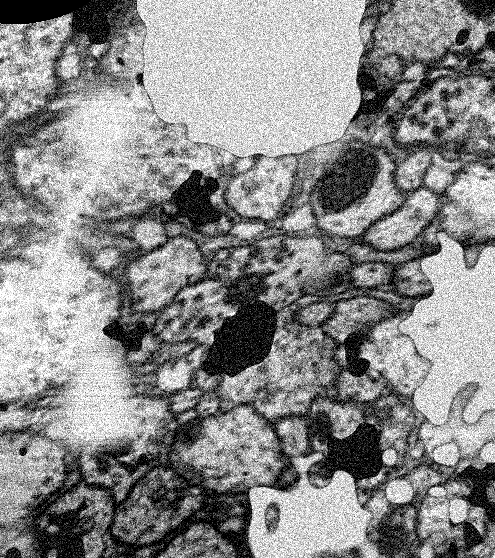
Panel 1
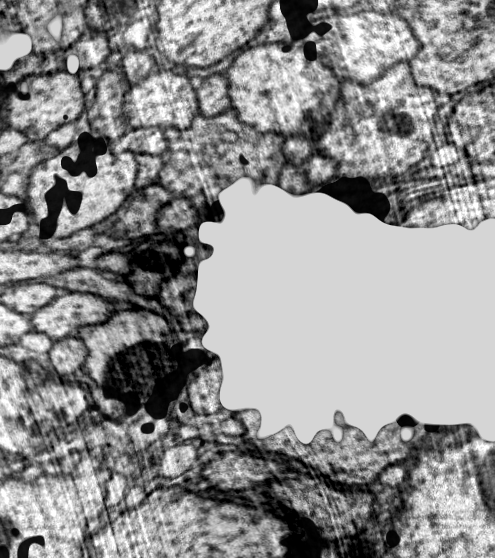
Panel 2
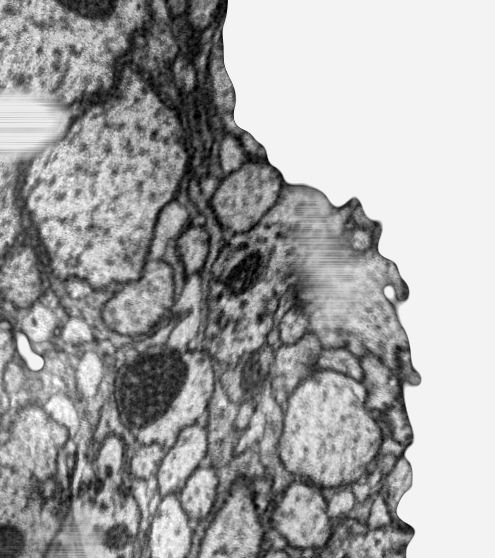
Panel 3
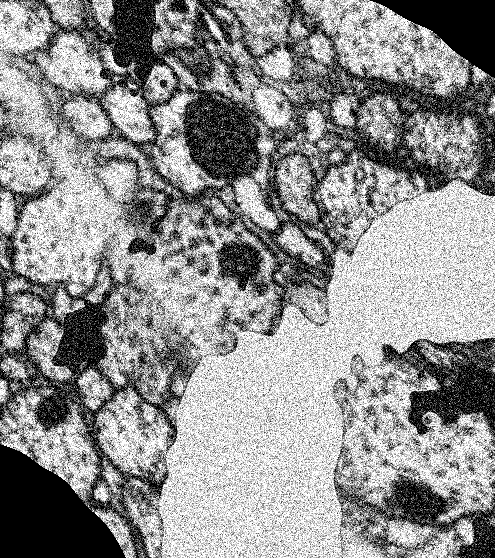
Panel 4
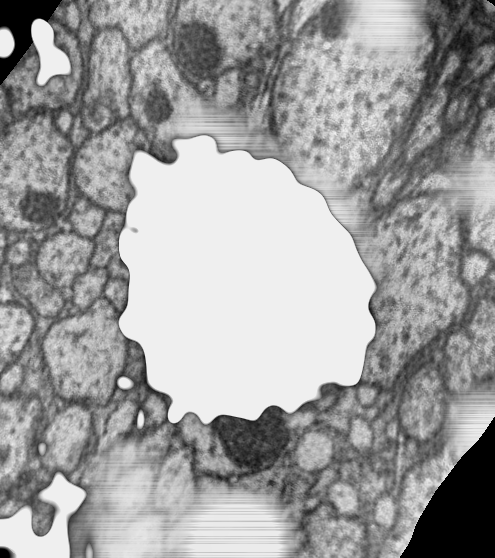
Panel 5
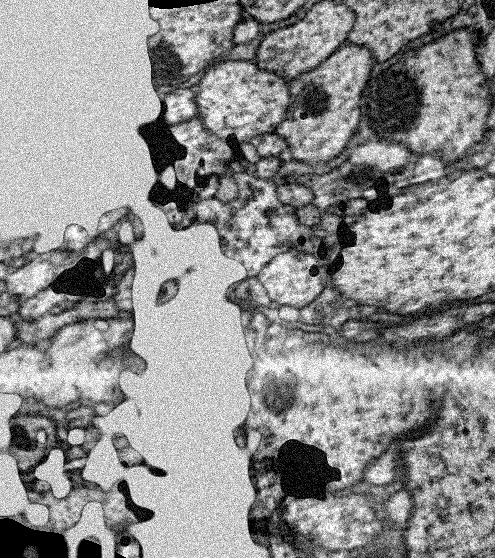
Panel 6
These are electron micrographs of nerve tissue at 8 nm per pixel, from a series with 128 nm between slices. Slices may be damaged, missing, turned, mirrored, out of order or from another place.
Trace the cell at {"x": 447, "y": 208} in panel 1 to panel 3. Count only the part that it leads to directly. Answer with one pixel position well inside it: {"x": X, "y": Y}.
{"x": 196, "y": 498}

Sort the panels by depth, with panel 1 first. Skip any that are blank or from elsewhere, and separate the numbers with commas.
1, 2, 3, 4, 5, 6

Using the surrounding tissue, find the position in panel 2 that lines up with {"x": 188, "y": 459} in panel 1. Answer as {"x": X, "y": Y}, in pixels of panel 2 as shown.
{"x": 319, "y": 85}

